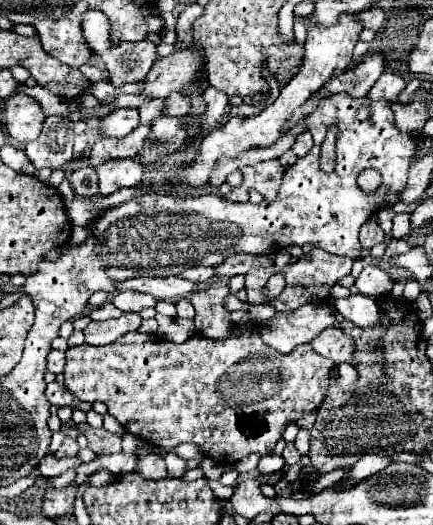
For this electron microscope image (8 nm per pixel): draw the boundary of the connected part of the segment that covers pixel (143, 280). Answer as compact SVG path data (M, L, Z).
M134 277L116 283L118 291L144 291L158 301L188 299L196 291L196 283L182 277Z

